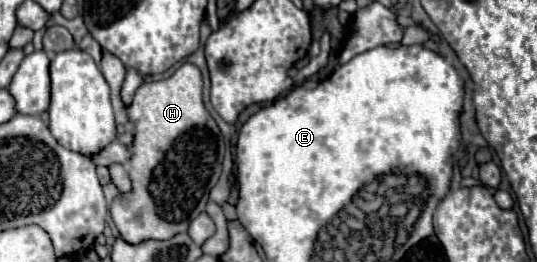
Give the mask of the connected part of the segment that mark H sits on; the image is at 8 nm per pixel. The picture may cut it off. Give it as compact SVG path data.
M183 63L169 79L143 83L127 107L127 117L135 129L131 157L127 161L131 189L127 193L119 193L111 203L111 217L127 243L141 243L143 239L171 239L173 235L187 231L191 219L205 211L209 191L221 175L221 157L219 127L203 105L201 89L203 81L199 69L191 63Z

